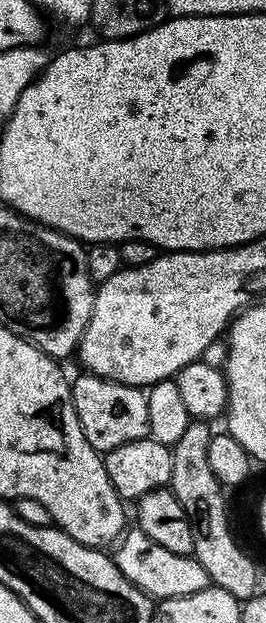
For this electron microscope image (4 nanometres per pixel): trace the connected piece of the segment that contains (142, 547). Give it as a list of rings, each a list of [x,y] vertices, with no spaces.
[[[139,528],[129,529],[119,539],[115,550],[114,561],[122,576],[126,576],[130,584],[137,586],[153,600],[190,596],[194,592],[202,592],[210,585],[206,568],[202,568],[197,558],[192,554],[166,552],[162,544],[154,544],[154,540],[150,540],[150,536],[143,534]]]

